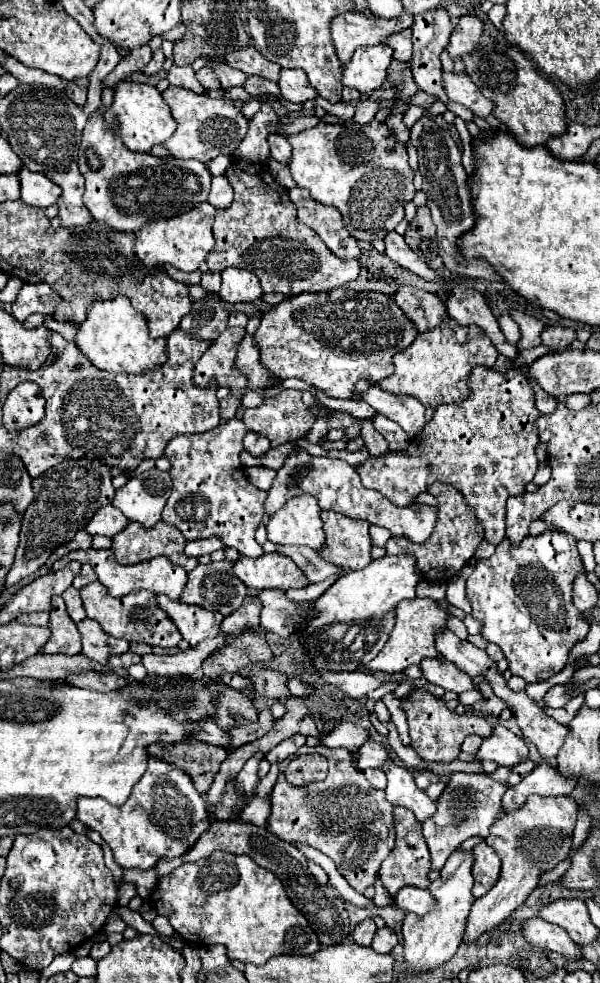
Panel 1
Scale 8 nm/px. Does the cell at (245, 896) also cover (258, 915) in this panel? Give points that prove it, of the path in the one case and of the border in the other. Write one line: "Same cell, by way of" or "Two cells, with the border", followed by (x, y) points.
Same cell, by way of (253, 906)

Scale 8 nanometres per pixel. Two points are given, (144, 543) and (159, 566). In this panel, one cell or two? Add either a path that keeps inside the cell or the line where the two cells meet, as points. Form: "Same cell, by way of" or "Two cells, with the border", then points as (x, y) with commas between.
Two cells, with the border (110, 549), (114, 554), (115, 560), (122, 565), (137, 565), (154, 557), (164, 556), (174, 565), (182, 567), (187, 572)

